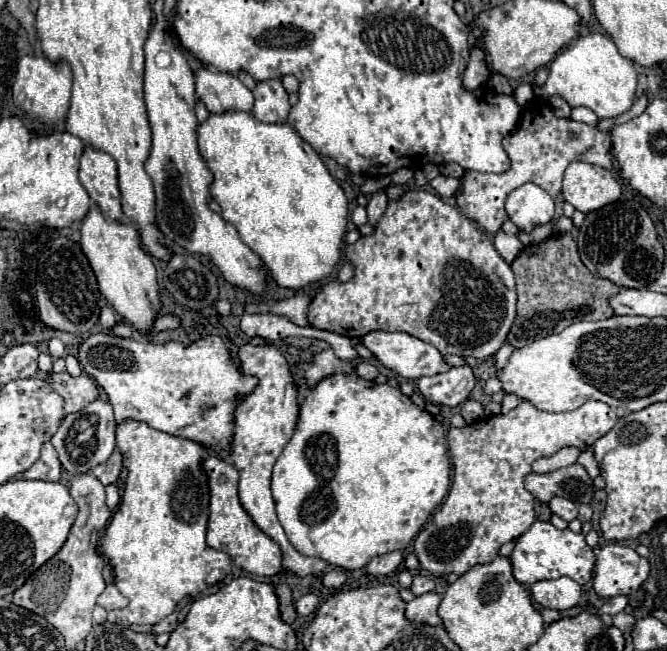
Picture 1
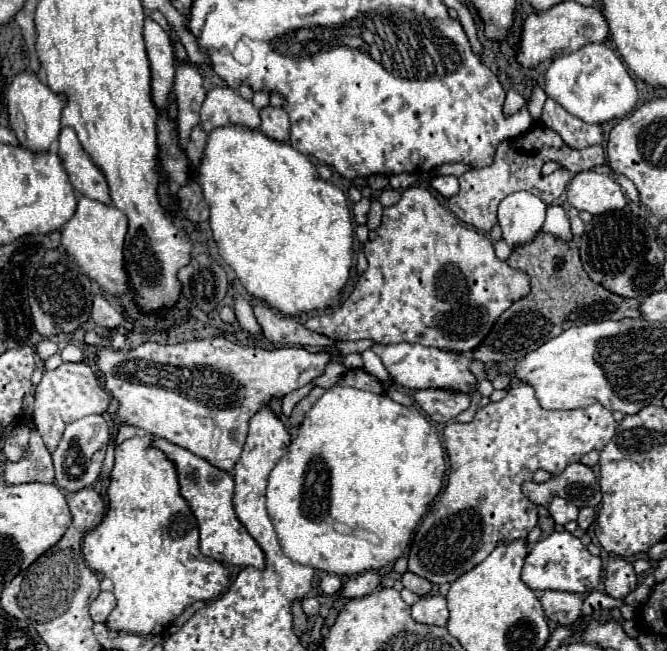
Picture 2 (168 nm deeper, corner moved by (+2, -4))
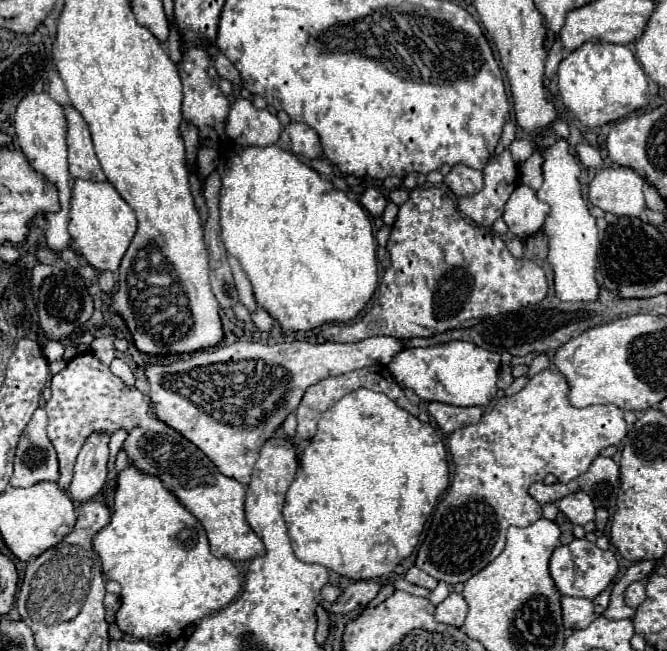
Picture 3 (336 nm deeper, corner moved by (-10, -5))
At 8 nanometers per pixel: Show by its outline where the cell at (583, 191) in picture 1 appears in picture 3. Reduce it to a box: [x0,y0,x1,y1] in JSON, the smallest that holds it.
[588,167,644,217]

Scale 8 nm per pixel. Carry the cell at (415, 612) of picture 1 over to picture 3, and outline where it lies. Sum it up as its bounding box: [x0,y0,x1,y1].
[434,593,468,627]

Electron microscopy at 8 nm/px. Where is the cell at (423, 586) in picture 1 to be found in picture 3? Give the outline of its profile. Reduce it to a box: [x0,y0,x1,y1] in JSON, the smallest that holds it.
[404,567,438,589]

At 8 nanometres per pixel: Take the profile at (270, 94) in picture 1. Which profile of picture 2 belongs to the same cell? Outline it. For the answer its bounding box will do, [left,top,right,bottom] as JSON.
[260,106,290,142]

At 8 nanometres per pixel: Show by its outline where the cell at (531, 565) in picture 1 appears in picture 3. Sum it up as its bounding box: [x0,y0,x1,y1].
[550,539,618,599]

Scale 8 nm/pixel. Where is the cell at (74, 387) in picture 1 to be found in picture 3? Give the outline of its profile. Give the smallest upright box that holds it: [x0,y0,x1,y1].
[46,351,266,561]

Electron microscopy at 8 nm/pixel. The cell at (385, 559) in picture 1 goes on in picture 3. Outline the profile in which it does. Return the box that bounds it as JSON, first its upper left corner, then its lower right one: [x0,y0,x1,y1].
[332,581,380,613]

